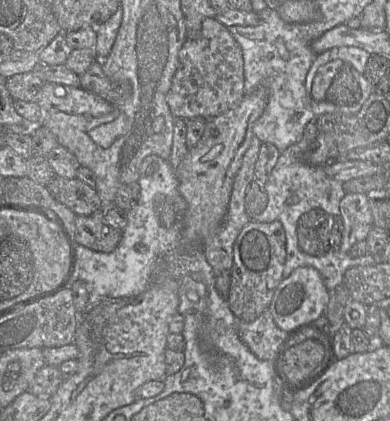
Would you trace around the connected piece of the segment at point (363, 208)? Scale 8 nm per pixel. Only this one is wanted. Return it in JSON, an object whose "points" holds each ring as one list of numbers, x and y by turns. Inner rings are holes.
{"points":[[346,193,340,202,340,216,344,224,343,238,339,250,348,253,351,247,366,240,374,227,369,206,370,197,363,193]]}

